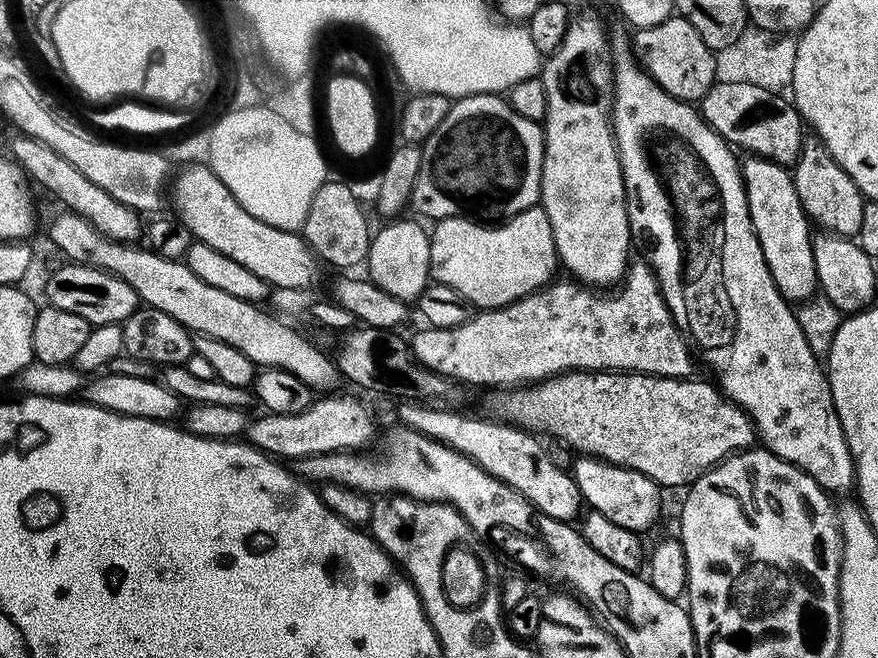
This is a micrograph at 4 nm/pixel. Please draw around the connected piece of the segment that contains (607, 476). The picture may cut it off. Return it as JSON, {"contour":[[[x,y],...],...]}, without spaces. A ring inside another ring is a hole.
{"contour":[[[581,455],[570,465],[570,471],[580,491],[580,499],[591,511],[604,515],[618,526],[640,534],[660,516],[660,495],[662,489],[656,481],[638,470],[620,468],[617,464],[608,464],[595,456]]]}

